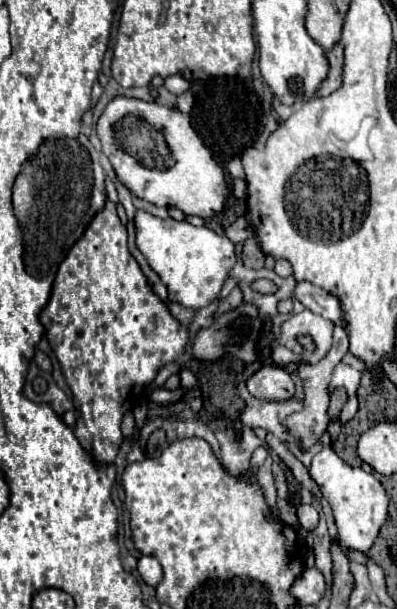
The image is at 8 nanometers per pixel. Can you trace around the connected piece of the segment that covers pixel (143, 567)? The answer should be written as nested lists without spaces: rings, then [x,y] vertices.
[[[143,555],[137,563],[137,571],[139,575],[143,577],[143,581],[151,587],[159,585],[159,581],[163,579],[163,569],[159,565],[159,561],[155,557],[149,557],[149,555]]]

